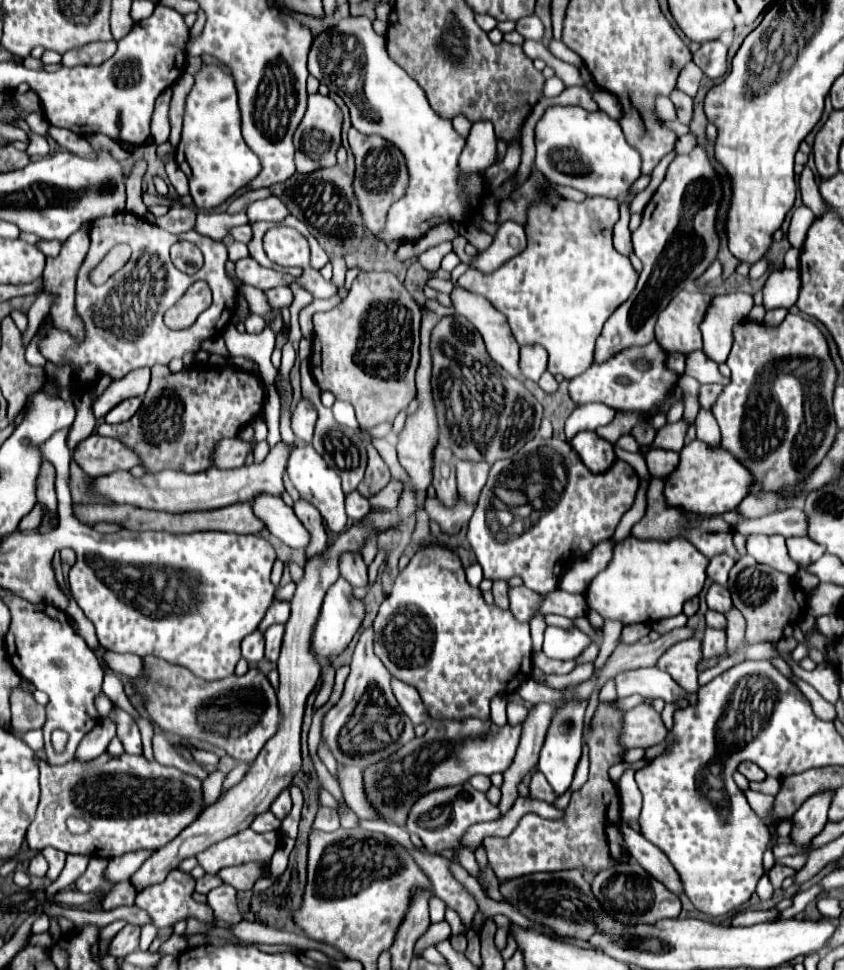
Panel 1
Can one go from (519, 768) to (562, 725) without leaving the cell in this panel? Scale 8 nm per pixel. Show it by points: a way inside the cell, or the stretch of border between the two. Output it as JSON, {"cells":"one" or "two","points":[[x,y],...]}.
{"cells":"two","points":[[536,770],[552,718],[556,715],[556,710],[562,707],[562,704]]}

